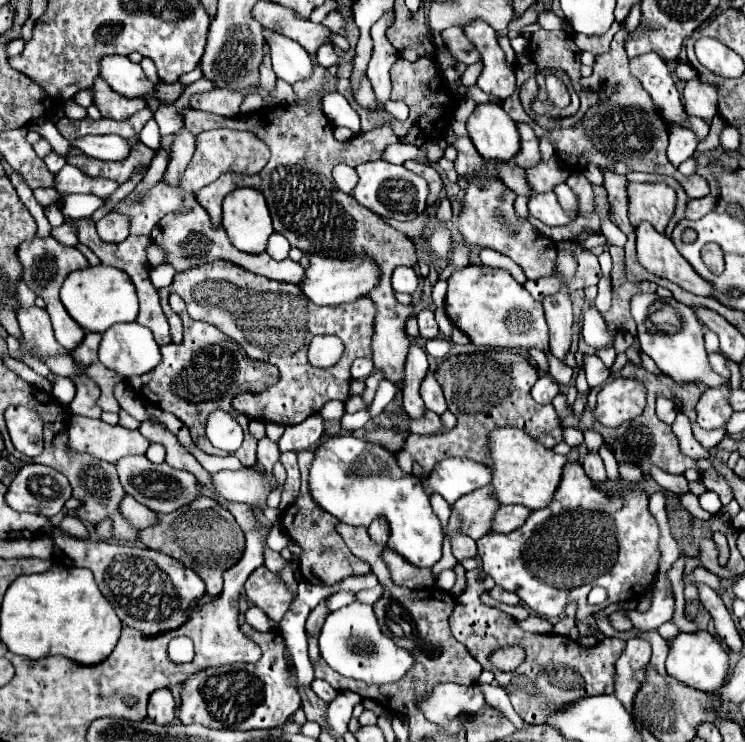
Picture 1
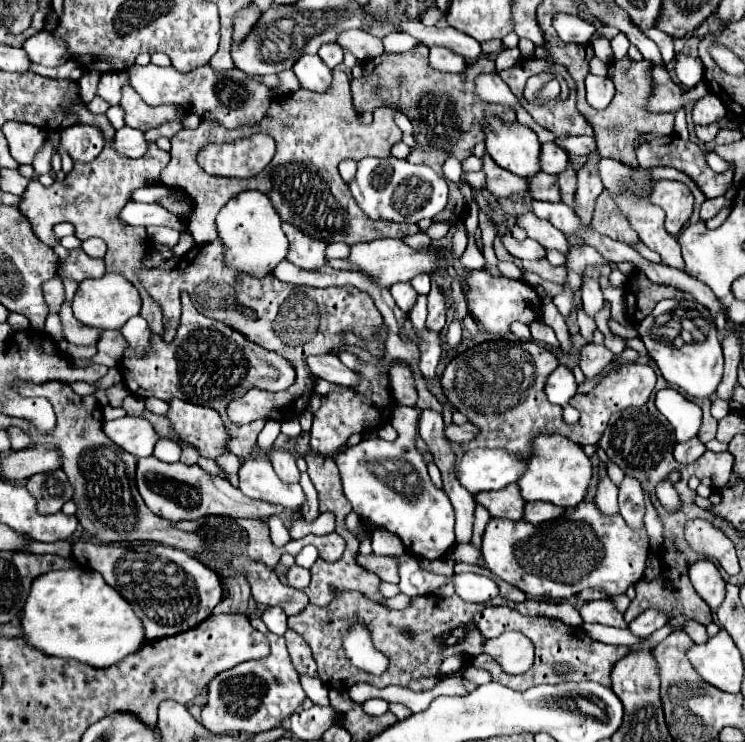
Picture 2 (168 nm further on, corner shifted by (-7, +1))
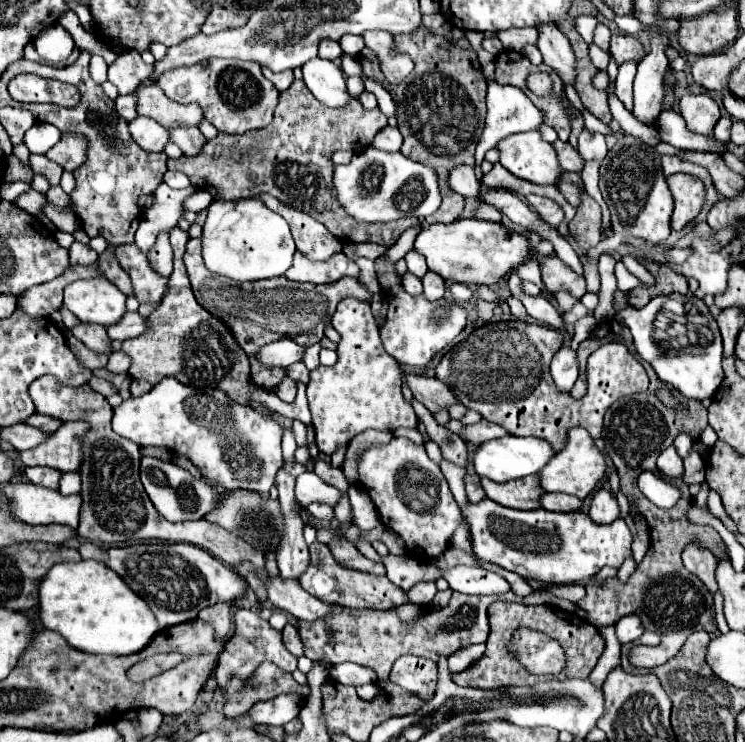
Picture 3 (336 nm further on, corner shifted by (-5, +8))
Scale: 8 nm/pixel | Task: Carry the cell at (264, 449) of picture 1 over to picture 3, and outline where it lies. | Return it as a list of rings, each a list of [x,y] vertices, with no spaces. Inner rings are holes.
[[[283,468],[277,472],[275,486],[279,490],[283,534],[277,546],[277,566],[283,578],[299,578],[309,566],[309,550],[303,540],[303,520],[297,512],[299,502],[293,494],[295,478]]]

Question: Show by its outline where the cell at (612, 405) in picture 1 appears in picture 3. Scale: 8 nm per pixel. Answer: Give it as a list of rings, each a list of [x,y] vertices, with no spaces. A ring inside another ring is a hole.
[[[493,322],[475,330],[467,340],[455,344],[435,368],[437,378],[449,384],[455,398],[477,410],[489,422],[503,426],[513,436],[535,436],[547,440],[557,452],[565,444],[565,434],[573,426],[585,428],[593,439],[601,436],[607,408],[629,394],[645,392],[647,372],[624,344],[609,342],[593,352],[587,362],[587,394],[575,400],[557,392],[549,374],[549,362],[561,348],[563,334],[549,326],[525,322]]]

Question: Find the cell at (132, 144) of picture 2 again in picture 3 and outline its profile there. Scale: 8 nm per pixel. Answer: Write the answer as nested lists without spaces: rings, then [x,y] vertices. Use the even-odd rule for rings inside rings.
[[[139,116],[129,122],[129,132],[133,140],[145,150],[145,152],[161,152],[165,144],[169,142],[169,130],[153,122],[153,118]]]

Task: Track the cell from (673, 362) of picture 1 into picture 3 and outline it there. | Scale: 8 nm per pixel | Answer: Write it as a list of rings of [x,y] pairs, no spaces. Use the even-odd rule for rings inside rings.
[[[681,294],[657,296],[639,310],[629,306],[617,312],[615,318],[631,330],[637,354],[655,368],[663,384],[673,386],[685,398],[703,400],[715,396],[725,376],[721,370],[723,346],[721,346],[721,334],[717,322],[703,300],[697,300],[697,296],[681,296]],[[679,350],[683,352],[679,354]]]

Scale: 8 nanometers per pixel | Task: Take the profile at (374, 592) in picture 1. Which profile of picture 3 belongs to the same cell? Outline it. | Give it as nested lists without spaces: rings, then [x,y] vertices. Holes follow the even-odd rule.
[[[453,566],[449,570],[441,570],[441,576],[449,582],[451,590],[461,594],[503,594],[509,590],[509,582],[485,568],[479,566]]]

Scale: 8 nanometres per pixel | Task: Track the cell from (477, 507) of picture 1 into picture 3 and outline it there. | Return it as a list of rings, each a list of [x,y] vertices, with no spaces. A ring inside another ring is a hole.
[[[537,474],[529,478],[519,478],[513,482],[489,482],[487,478],[481,480],[481,486],[489,500],[517,510],[537,510],[537,496],[543,494],[541,486],[537,486]]]

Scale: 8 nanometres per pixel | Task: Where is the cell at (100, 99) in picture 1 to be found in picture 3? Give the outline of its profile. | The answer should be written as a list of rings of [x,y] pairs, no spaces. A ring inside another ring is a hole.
[[[155,84],[137,86],[135,96],[137,96],[137,114],[149,116],[165,128],[197,126],[199,120],[203,118],[201,108],[197,104],[177,104],[165,98],[165,94],[161,94],[159,86]]]

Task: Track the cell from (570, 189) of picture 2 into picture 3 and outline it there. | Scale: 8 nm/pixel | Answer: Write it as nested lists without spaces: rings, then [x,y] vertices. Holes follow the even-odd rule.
[[[581,192],[581,204],[569,222],[569,230],[583,248],[591,248],[601,240],[601,208],[587,192]]]

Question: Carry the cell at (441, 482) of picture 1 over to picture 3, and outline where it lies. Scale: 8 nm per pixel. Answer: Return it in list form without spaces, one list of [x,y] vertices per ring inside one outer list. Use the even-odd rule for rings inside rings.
[[[503,436],[495,440],[487,440],[477,446],[473,452],[473,468],[477,476],[485,476],[493,482],[509,482],[517,480],[529,474],[537,474],[553,456],[555,452],[551,450],[549,442],[539,440],[539,438],[517,438],[517,436]]]

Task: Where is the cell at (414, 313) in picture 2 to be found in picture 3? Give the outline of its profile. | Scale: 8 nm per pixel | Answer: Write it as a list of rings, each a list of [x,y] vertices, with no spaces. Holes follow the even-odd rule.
[[[405,274],[405,276],[403,276],[403,286],[405,286],[405,290],[407,290],[411,296],[423,294],[421,280],[419,280],[419,278],[413,278],[413,274]]]

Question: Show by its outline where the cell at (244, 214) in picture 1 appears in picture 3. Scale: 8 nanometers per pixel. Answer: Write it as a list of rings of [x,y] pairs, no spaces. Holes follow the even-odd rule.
[[[259,198],[211,202],[201,242],[205,266],[211,272],[229,276],[235,282],[283,276],[295,254],[289,224],[279,214],[271,212]]]

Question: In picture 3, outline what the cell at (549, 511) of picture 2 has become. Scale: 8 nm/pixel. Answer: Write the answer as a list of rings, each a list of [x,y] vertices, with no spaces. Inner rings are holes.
[[[543,494],[539,498],[539,504],[543,510],[551,512],[573,512],[581,508],[581,500],[573,498],[571,494]]]

